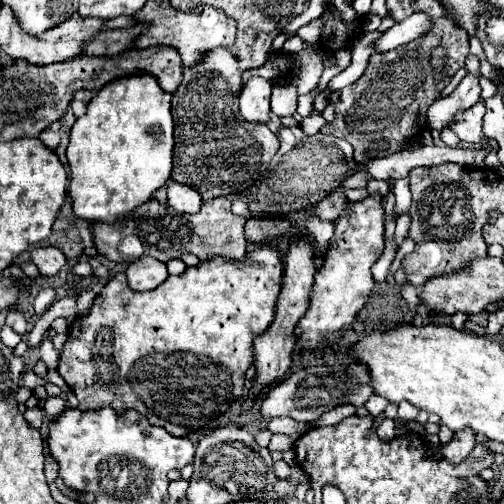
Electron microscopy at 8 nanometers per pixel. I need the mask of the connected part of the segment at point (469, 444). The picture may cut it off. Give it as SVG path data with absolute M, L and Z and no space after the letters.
M462 428L460 432L454 432L454 436L452 436L452 440L448 444L440 444L438 452L446 460L458 464L472 452L474 444L476 444L476 434L470 428Z

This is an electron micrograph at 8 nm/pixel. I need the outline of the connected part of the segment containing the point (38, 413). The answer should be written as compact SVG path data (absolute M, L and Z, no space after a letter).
M36 406L36 408L30 408L30 410L26 410L24 412L24 418L28 420L28 424L32 426L32 428L40 428L42 426L42 418L44 418L44 414L42 414L42 410Z

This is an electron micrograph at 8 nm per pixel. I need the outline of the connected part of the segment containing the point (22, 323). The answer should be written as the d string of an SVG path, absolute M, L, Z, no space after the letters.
M8 312L8 316L6 316L6 326L10 326L14 332L18 332L18 334L26 334L26 330L28 330L28 326L26 326L26 320L24 320L24 316L20 314L20 312Z

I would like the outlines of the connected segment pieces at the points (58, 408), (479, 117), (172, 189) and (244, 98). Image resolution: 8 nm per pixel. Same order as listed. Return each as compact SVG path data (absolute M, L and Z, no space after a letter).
M48 397L44 404L44 412L47 416L55 417L64 411L66 401L59 397Z
M478 102L474 108L468 108L468 110L460 112L454 118L454 122L450 124L450 128L464 142L472 142L472 144L480 142L484 138L484 132L482 132L484 114L486 114L486 106L484 106L484 102Z
M168 182L166 190L168 190L168 202L176 212L188 212L188 214L198 212L200 204L204 202L202 196L194 188L188 188L186 184Z
M250 78L240 92L240 114L248 122L270 120L270 94L272 82L266 78Z

